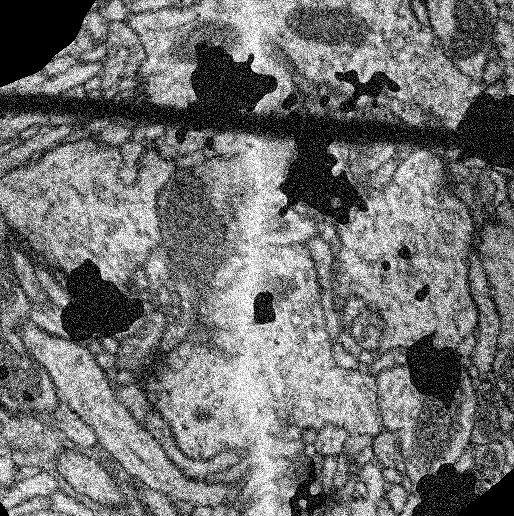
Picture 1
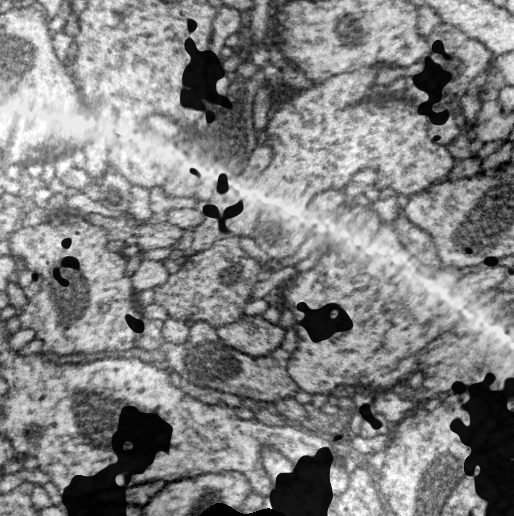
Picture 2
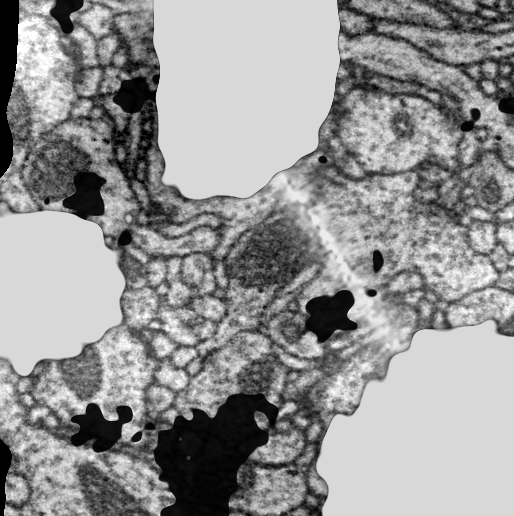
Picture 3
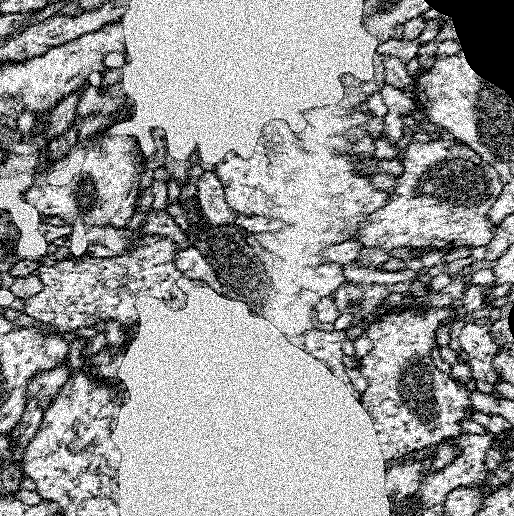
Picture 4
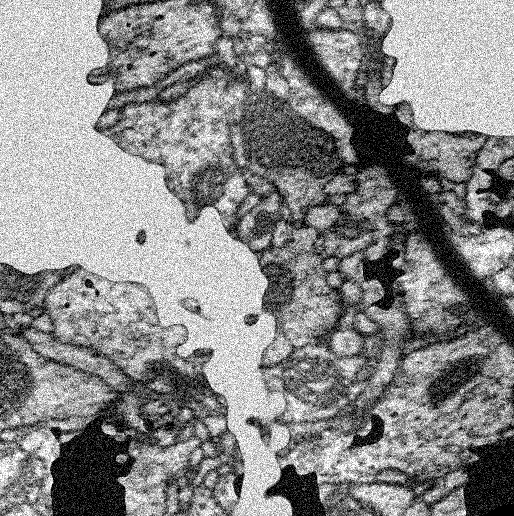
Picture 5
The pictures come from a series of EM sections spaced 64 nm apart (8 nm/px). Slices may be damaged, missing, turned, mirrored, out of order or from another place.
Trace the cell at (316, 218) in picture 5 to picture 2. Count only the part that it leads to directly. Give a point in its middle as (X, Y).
(188, 219)

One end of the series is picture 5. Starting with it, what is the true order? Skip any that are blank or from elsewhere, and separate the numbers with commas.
5, 1, 3, 2, 4

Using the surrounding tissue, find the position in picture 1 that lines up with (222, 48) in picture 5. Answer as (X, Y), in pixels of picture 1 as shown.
(183, 335)

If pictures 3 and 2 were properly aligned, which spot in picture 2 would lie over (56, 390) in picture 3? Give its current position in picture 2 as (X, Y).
(45, 308)

